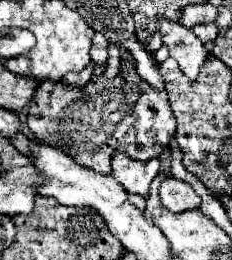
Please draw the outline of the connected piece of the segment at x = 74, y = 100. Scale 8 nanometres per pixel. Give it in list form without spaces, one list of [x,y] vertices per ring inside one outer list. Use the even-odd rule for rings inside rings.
[[[129,52],[123,54],[121,72],[115,78],[93,76],[81,90],[59,82],[41,82],[29,104],[27,124],[39,142],[65,150],[77,164],[99,174],[111,174],[113,150],[125,150],[135,160],[159,158],[175,138],[175,118],[165,90],[153,88],[137,70]]]

